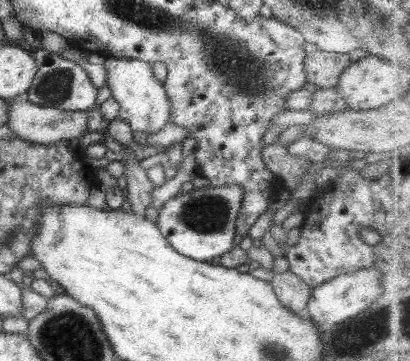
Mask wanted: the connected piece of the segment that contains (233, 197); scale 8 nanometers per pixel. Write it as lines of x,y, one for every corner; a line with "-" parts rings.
227,184
205,186
185,193
175,192
158,211
156,227
169,246
192,261
209,263
235,247
235,223
242,202
242,187

